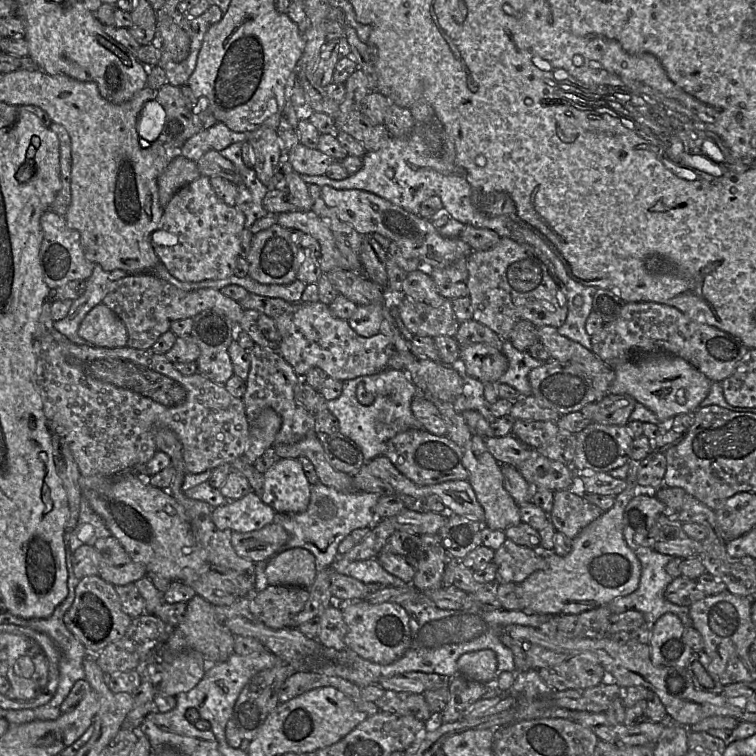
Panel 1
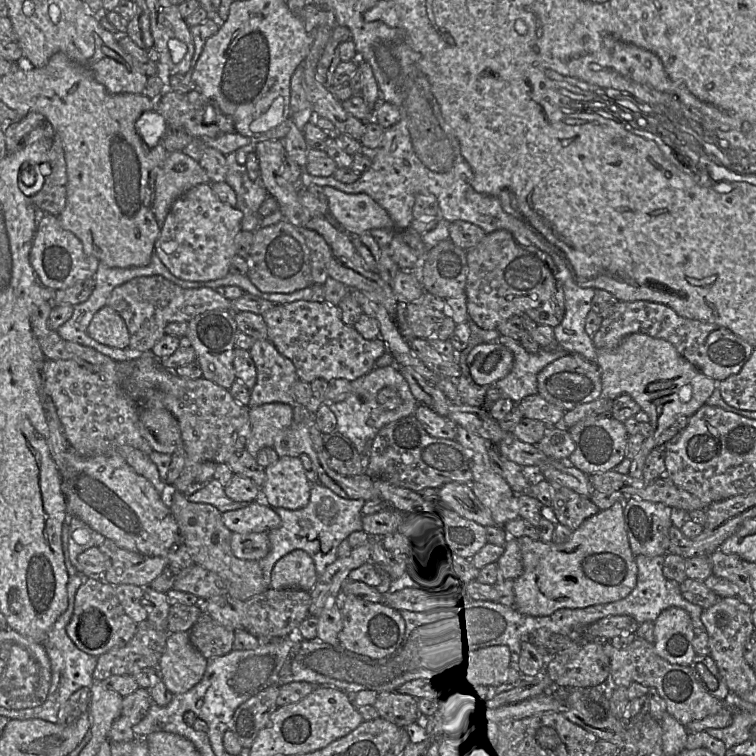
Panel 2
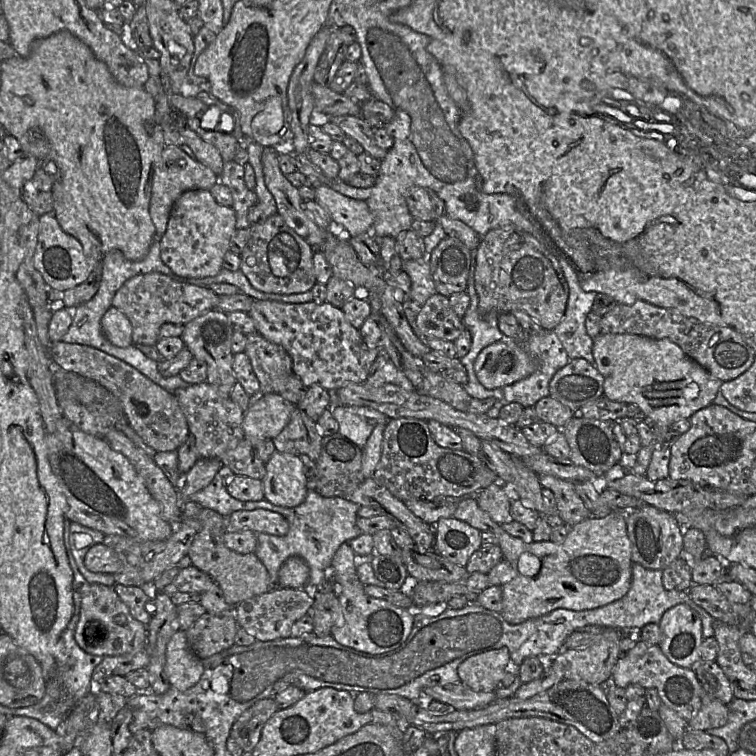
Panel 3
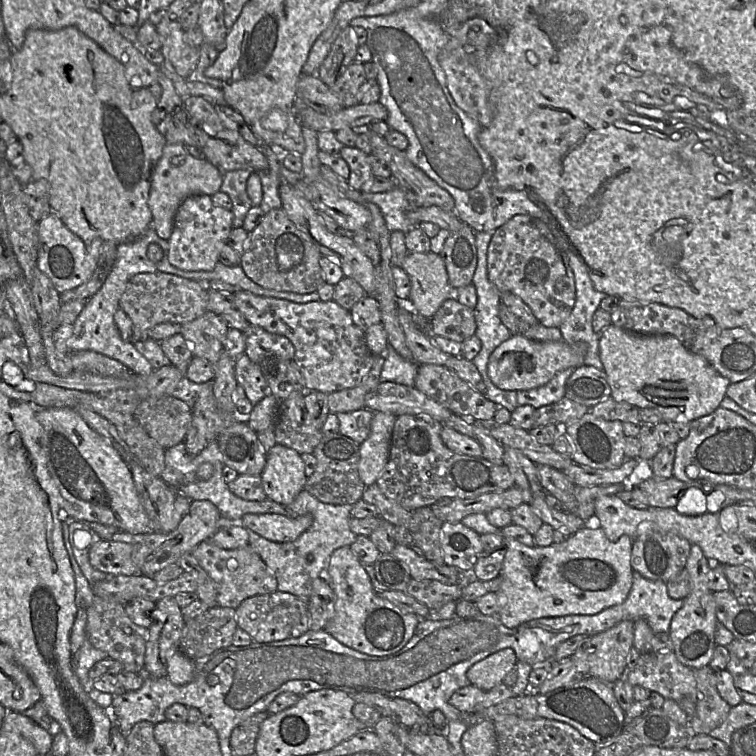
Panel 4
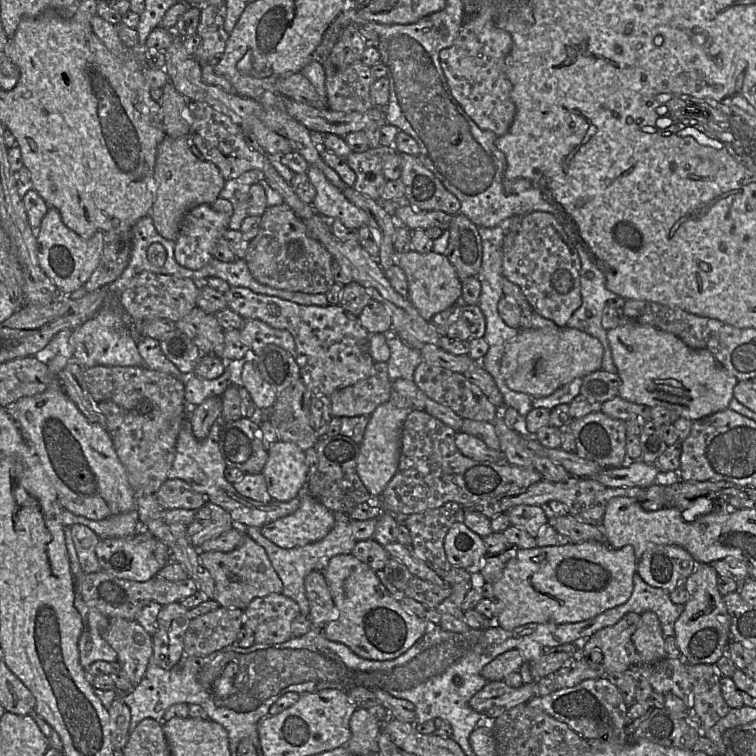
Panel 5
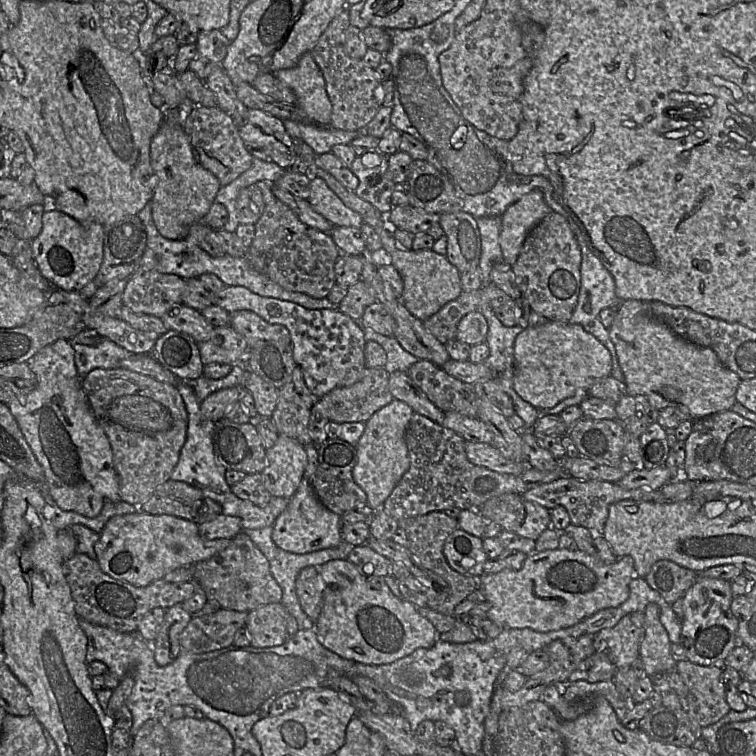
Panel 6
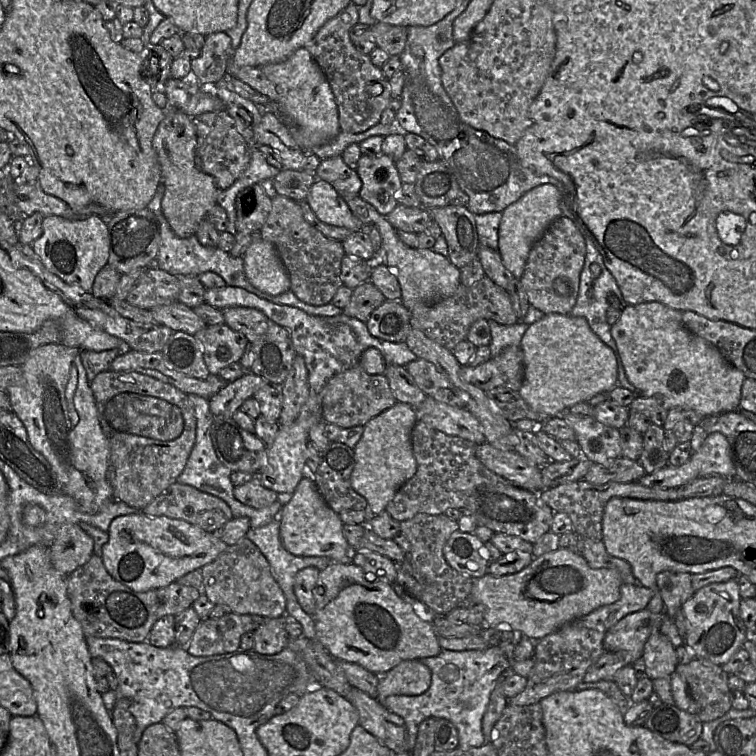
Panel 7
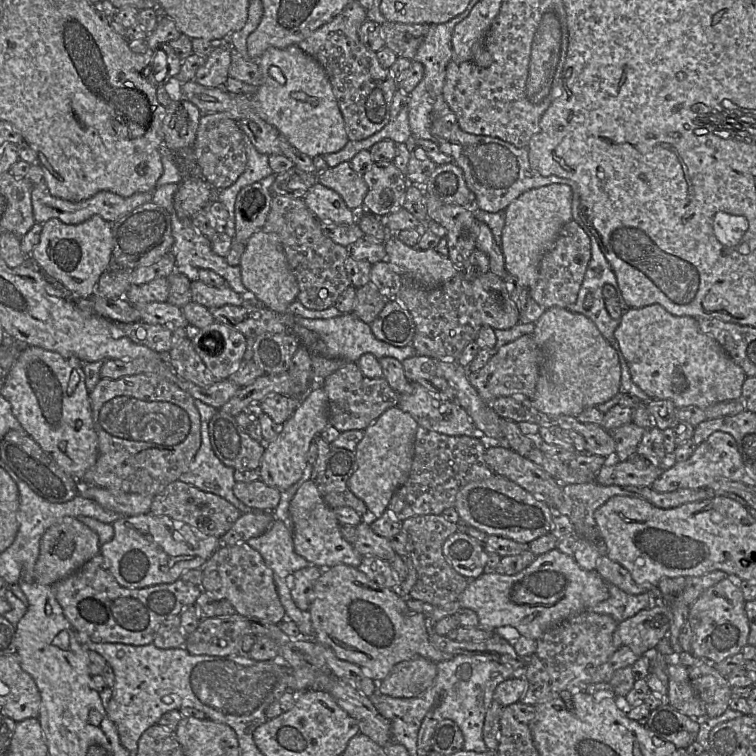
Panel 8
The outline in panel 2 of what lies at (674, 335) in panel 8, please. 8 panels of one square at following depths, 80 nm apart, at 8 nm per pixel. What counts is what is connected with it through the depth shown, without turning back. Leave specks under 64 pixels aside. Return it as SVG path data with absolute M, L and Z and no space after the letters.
M634 333L624 337L612 349L597 350L596 361L601 374L601 396L614 400L627 394L650 417L652 434L647 437L631 461L628 475L643 480L643 469L649 453L657 447L660 435L681 416L692 416L706 404L719 383L699 371L682 357L670 342L646 334Z

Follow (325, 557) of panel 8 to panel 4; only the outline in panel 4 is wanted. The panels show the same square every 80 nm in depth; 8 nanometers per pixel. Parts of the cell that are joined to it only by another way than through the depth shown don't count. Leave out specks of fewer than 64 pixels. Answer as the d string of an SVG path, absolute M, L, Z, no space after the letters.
M245 514L240 524L260 536L277 543L295 541L308 530L313 523L313 516L305 514L296 518L279 514Z

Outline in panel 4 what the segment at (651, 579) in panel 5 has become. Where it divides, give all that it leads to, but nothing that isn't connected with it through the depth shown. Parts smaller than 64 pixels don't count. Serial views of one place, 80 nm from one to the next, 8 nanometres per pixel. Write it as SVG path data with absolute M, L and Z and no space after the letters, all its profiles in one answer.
M674 533L638 536L632 542L632 569L649 580L667 583L686 567L691 545Z

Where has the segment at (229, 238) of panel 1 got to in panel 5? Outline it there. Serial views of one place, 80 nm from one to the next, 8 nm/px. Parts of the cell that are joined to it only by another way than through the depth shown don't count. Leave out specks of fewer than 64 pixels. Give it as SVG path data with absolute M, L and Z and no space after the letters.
M200 204L184 216L177 239L175 240L174 256L183 267L198 270L206 266L213 256L213 248L219 238L229 228L230 217L213 209L209 204Z

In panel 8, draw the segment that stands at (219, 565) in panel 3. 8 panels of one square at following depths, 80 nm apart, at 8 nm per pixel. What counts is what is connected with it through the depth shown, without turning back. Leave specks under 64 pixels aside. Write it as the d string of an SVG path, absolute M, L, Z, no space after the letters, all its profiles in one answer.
M248 542L221 546L202 567L202 591L216 601L228 600L243 616L257 617L271 624L280 624L285 618L272 570L265 564L261 554Z

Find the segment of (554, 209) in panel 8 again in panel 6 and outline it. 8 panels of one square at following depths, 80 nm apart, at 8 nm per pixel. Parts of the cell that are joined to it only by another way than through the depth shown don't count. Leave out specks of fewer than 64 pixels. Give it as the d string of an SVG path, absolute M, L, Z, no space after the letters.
M534 189L510 205L502 215L500 246L503 261L512 266L529 232L553 212L540 189Z

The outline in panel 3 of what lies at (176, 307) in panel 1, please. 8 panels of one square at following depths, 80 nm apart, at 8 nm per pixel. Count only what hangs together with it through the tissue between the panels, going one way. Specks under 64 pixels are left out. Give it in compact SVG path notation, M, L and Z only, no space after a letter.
M151 272L138 274L118 289L112 307L117 308L130 320L133 345L155 345L160 339L159 330L165 323L185 325L201 314L216 309L218 295L210 287L181 283L169 276Z

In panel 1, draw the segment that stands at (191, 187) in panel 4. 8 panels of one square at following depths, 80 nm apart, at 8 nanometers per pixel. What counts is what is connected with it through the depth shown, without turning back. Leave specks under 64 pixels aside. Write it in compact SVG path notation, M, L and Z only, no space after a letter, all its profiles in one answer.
M182 155L168 162L166 169L158 179L159 201L165 209L174 194L199 178L196 162L193 162Z

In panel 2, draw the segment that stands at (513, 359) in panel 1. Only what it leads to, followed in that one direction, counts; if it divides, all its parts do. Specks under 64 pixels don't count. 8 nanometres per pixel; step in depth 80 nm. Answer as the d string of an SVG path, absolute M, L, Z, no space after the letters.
M503 335L497 342L511 350L514 362L509 374L494 385L515 403L529 395L538 394L537 376L539 372L551 362L568 354L559 345L553 350L540 349L537 353L531 354L519 341Z

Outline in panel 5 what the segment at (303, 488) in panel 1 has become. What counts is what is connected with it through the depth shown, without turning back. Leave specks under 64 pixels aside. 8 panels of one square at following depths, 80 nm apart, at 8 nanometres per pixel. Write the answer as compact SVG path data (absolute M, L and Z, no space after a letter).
M278 441L268 449L268 460L261 473L265 477L268 493L273 500L290 501L299 495L308 479L305 451L294 443Z

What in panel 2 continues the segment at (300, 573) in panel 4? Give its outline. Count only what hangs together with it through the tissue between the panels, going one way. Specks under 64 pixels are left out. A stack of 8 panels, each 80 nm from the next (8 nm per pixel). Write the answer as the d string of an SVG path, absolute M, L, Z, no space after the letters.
M314 483L311 486L309 502L304 508L288 510L276 507L281 524L278 528L267 532L270 551L258 561L266 587L270 586L272 570L276 562L297 549L304 550L313 559L318 576L323 574L325 569L337 559L337 548L342 540L347 539L352 532L363 530L362 508L365 502L363 499L342 498L327 487Z

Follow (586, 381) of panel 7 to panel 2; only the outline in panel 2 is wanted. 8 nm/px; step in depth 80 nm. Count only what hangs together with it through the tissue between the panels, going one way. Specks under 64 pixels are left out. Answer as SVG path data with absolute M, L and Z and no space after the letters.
M482 343L472 348L466 361L475 383L492 386L509 374L514 357L511 350L500 343Z

